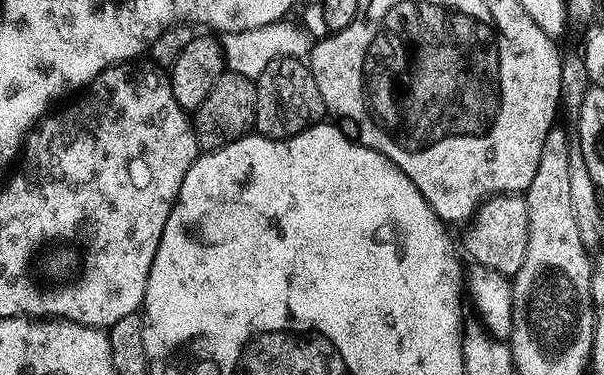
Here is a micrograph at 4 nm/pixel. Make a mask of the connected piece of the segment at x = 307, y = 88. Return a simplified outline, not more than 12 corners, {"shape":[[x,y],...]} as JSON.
{"shape":[[302,59],[270,61],[255,80],[254,131],[286,140],[324,119]]}

